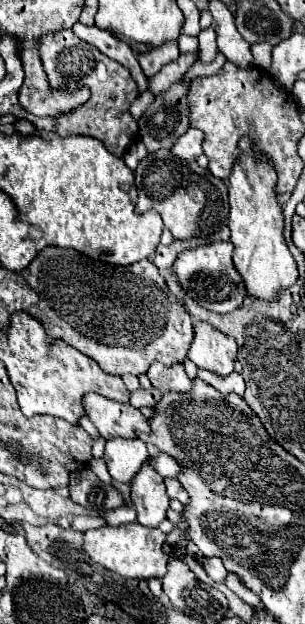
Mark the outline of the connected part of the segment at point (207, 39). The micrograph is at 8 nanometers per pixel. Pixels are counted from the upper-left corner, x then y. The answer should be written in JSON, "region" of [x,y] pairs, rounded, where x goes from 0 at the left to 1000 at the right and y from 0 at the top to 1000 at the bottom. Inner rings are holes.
{"region":[[[679,45],[679,48],[659,48],[652,51],[652,93],[666,99],[698,99],[705,96],[705,87],[711,87],[711,67],[705,67],[711,54],[698,45]]]}

